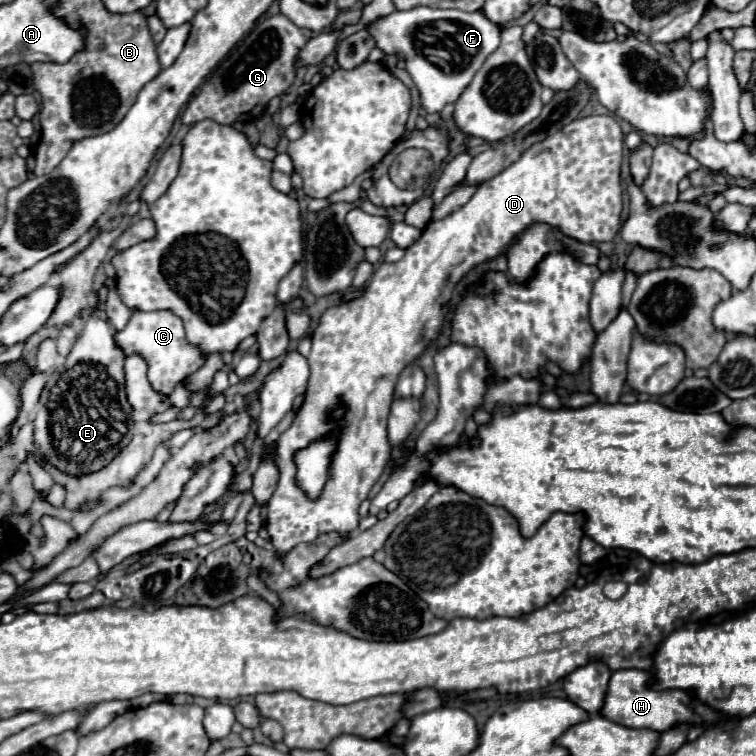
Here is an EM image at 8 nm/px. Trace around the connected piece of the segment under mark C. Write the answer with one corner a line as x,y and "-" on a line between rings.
133,310
133,316
129,318
127,326
119,332
115,332
115,344
123,350
125,356
137,354
145,358
147,362
147,378
159,394
169,396
173,388
181,382
185,382
193,372
197,372
205,364
205,354
199,346
193,346
185,338
185,326
179,316
175,316
171,310

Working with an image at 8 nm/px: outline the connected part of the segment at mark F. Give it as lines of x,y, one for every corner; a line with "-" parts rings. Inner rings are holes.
419,6
411,10
395,10
393,14
371,22
369,32
385,54
397,54
407,64
407,72
419,90
421,106
427,114
441,112
447,104
453,104
461,92
469,86
475,72
481,68
485,58
499,46
499,26
489,22
483,12
461,12
461,10
439,10
-
413,10
427,10
425,16
417,16

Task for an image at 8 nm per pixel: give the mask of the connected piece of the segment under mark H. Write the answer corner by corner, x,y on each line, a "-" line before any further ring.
615,670
609,678
609,686
605,692
605,702
601,708
601,716
605,716
611,722
617,722
621,726
629,728
649,728
655,732
665,732
669,724
681,724
681,720
689,720
689,724
713,724
719,718
725,718
711,710
709,706
691,700
691,696
685,690
655,690
653,688
655,678
651,672
645,670

